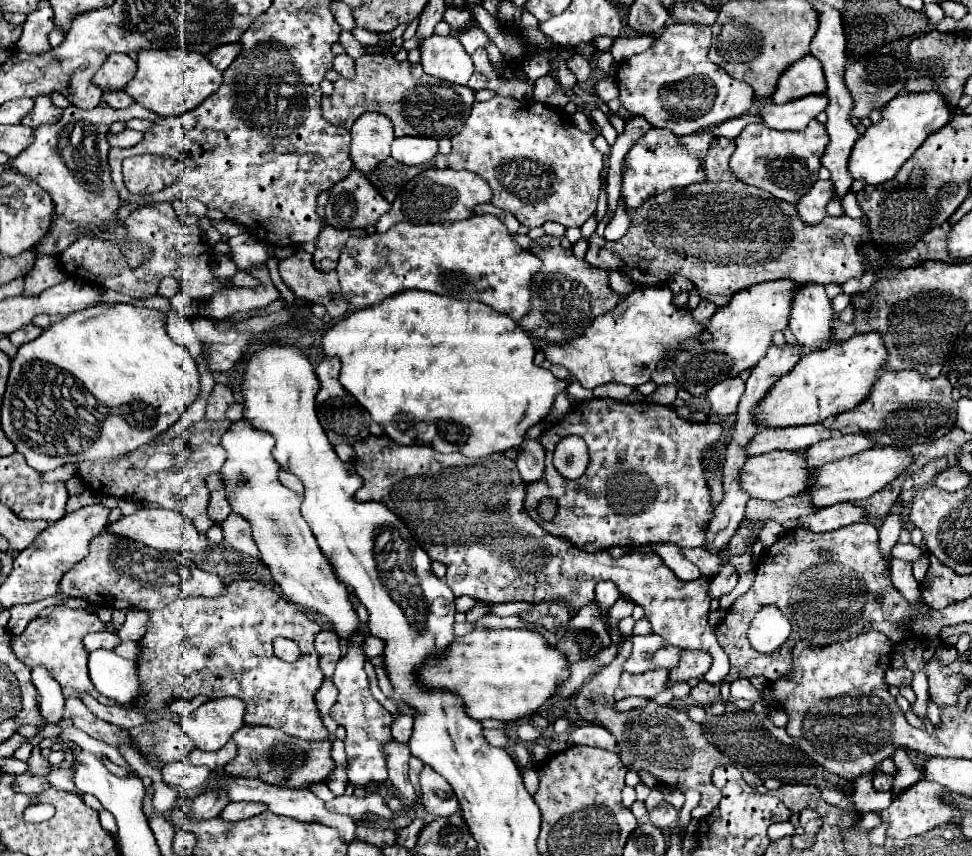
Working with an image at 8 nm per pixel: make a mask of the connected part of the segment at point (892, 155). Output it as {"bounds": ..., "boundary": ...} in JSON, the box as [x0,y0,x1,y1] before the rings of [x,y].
{"bounds":[848,92,950,184],"boundary":[[[938,92],[900,94],[882,108],[882,120],[870,124],[866,132],[856,140],[850,154],[848,172],[854,180],[864,180],[866,184],[884,184],[886,180],[892,180],[898,174],[902,164],[922,146],[922,142],[932,132],[940,130],[948,122],[950,112]]]}

